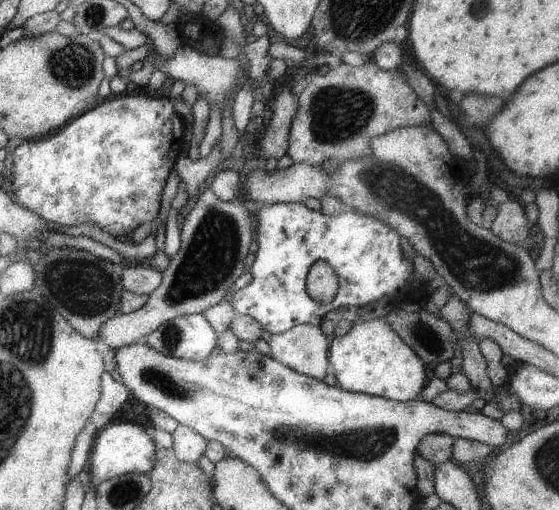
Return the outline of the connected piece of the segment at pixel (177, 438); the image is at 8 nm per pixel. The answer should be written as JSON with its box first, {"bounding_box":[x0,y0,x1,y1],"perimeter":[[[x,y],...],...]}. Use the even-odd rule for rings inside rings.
{"bounding_box":[169,424,207,463],"perimeter":[[[178,424],[170,433],[172,445],[169,447],[178,463],[192,463],[197,461],[205,450],[207,440],[200,437],[191,427]]]}

